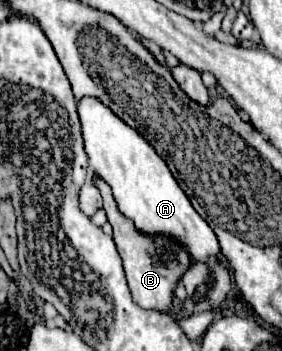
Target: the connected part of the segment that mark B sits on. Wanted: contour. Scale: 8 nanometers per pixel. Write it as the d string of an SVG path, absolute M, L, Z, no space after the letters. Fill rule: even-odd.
M94 178L94 184L98 186L98 190L104 198L104 210L108 214L108 222L114 228L114 242L116 242L118 252L122 256L128 288L132 292L134 302L146 310L156 310L156 312L168 314L178 280L192 266L188 248L184 244L180 244L178 240L174 240L172 236L138 232L138 228L134 228L134 222L130 218L122 216L122 212L118 212L118 206L114 204L114 196L110 192L110 186L102 178Z

